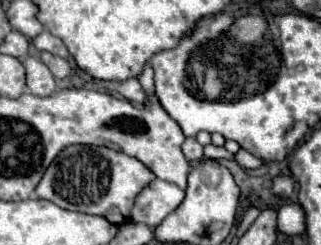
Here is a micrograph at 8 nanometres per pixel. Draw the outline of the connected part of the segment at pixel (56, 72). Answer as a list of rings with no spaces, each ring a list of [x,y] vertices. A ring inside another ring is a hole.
[[[42,53],[42,61],[46,63],[46,67],[52,71],[52,75],[54,77],[58,77],[58,79],[64,79],[64,77],[68,77],[70,75],[70,63],[66,61],[66,59],[62,59],[62,57],[56,57],[56,55],[52,55],[52,53]]]

